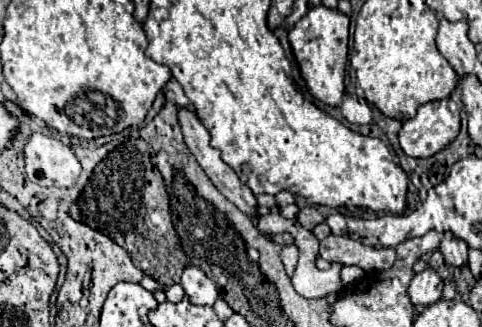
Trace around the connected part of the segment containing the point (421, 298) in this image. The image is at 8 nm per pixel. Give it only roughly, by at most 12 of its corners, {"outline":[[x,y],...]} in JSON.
{"outline":[[429,266],[409,286],[413,304],[429,306],[441,298],[443,280]]}

